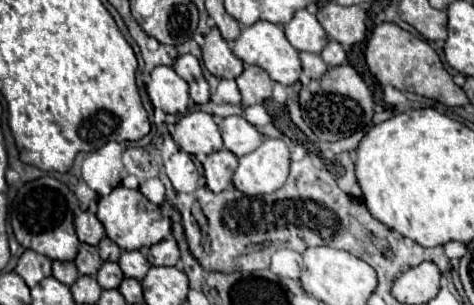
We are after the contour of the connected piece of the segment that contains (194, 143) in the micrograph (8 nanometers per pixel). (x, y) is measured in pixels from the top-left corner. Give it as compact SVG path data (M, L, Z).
M201 110L185 114L177 122L173 140L181 150L193 154L200 162L203 162L211 152L223 148L223 138L213 116Z

